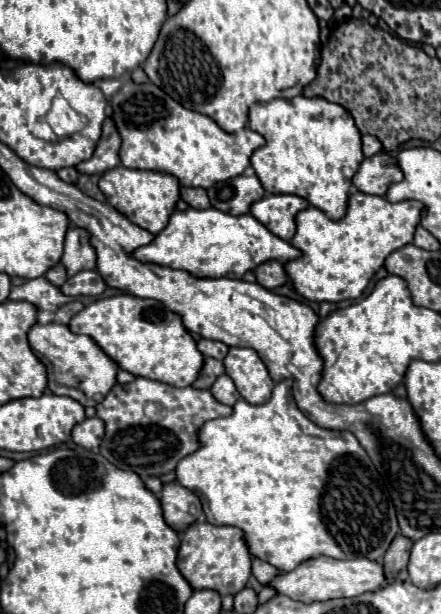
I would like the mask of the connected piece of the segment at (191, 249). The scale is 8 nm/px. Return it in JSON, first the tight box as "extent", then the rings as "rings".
{"extent":[132,207,300,279],"rings":[[[214,207],[210,209],[186,209],[174,211],[168,225],[152,239],[152,243],[132,251],[132,257],[140,263],[156,263],[170,269],[186,271],[202,279],[220,279],[220,277],[242,277],[246,271],[252,271],[256,265],[276,259],[280,263],[292,261],[300,255],[296,247],[272,235],[256,217],[230,215]]]}

